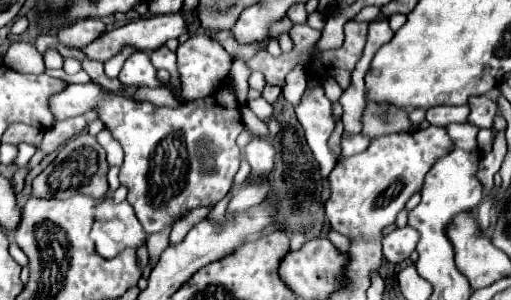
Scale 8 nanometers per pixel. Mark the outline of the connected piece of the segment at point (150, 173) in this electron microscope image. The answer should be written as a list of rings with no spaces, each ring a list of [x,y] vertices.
[[[67,84],[61,92],[49,98],[49,110],[57,120],[65,120],[71,116],[79,116],[87,110],[95,110],[99,120],[111,130],[113,138],[121,142],[125,150],[123,164],[119,168],[119,180],[129,188],[127,202],[133,206],[137,220],[145,228],[147,234],[155,234],[165,228],[165,224],[173,222],[181,214],[205,204],[217,204],[231,188],[233,176],[239,168],[239,148],[235,138],[243,130],[241,122],[241,106],[237,102],[235,90],[231,84],[217,86],[213,94],[187,100],[177,108],[155,108],[151,102],[135,102],[125,96],[115,96],[103,92],[99,84]]]

